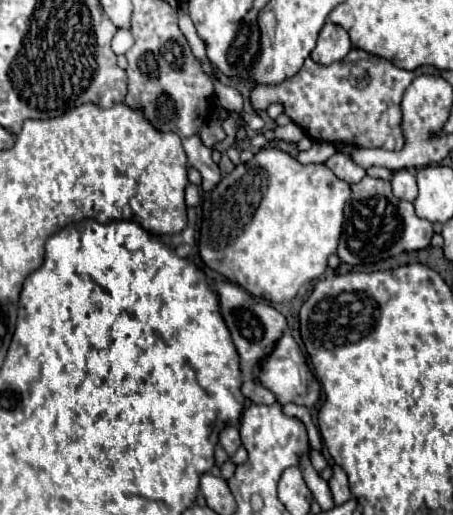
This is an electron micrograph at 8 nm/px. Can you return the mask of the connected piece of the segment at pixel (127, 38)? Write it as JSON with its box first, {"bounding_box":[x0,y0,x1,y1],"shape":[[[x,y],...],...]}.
{"bounding_box":[113,29,133,55],"shape":[[[119,29],[117,33],[115,33],[115,37],[113,37],[113,51],[117,53],[117,55],[123,55],[123,53],[127,53],[127,49],[133,45],[133,35],[131,35],[131,31],[129,29]]]}

